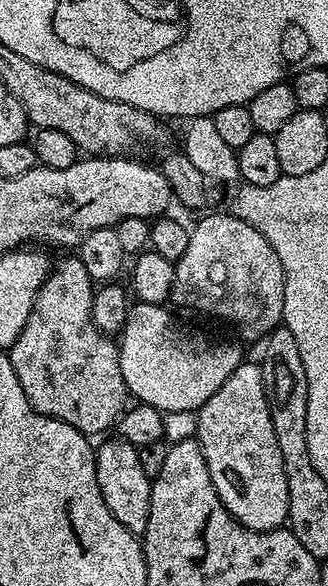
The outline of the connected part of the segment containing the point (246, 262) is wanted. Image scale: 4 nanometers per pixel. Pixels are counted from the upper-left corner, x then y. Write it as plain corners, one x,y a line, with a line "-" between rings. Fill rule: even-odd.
214,213
190,229
188,247
174,267
174,289
170,292
170,301
198,313
207,313
210,317
219,317
235,325
246,337
261,338
282,325
284,267
280,259
276,259
276,251
272,251
268,239
264,239
256,227
226,213

